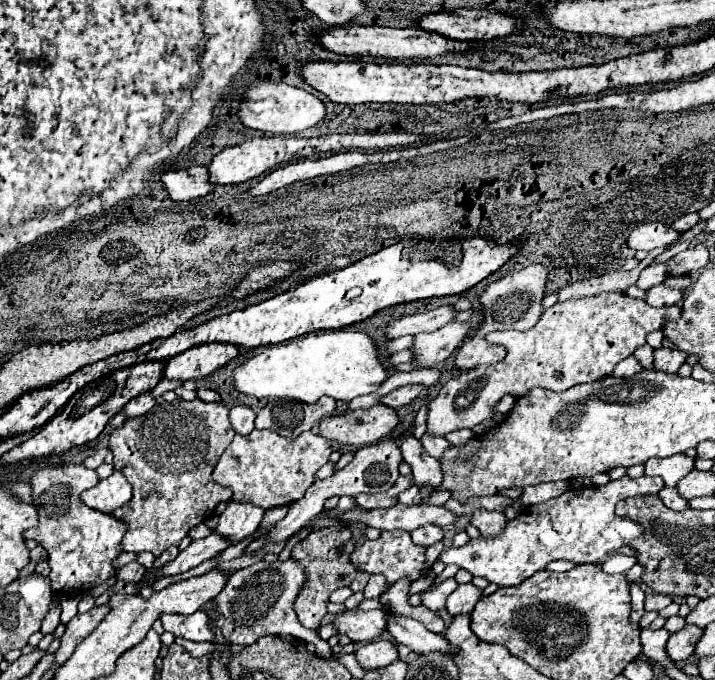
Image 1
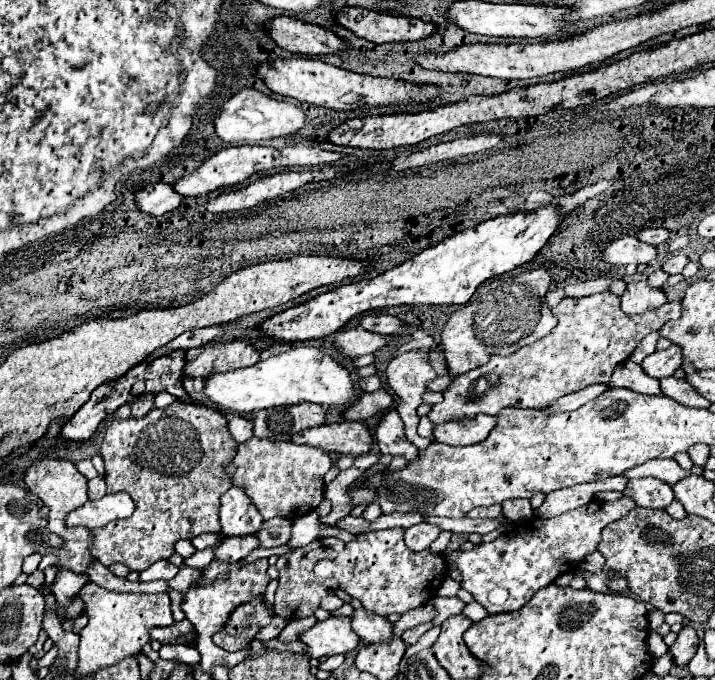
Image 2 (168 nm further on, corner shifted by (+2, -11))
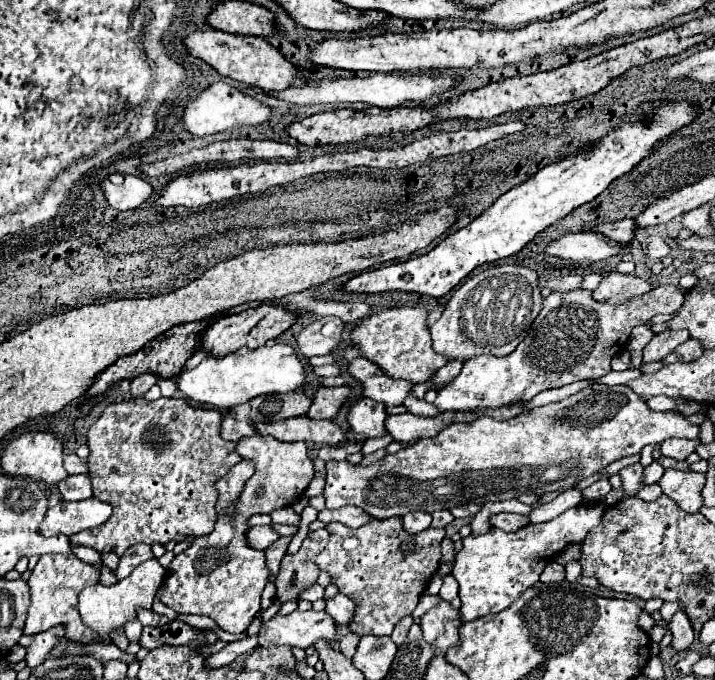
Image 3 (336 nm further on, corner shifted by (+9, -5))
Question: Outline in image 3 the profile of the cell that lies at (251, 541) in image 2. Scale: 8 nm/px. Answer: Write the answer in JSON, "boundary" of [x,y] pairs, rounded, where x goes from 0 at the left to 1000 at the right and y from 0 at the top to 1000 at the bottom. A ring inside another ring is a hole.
{"boundary":[[[352,774],[344,782],[344,797],[350,806],[355,809],[369,809],[375,806],[380,797],[386,797],[392,788],[380,779],[380,774]]]}

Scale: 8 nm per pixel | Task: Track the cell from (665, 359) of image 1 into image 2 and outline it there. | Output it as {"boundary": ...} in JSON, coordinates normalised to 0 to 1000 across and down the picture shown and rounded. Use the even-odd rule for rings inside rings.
{"boundary":[[[936,509],[930,515],[916,515],[913,521],[908,521],[899,529],[899,544],[910,553],[910,556],[930,556],[938,553],[955,532],[955,518],[952,509]]]}

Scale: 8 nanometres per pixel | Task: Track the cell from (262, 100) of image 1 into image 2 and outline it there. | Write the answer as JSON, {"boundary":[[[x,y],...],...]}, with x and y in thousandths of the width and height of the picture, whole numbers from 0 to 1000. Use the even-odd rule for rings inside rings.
{"boundary":[[[340,129],[331,138],[326,138],[306,162],[306,171],[301,171],[298,185],[301,197],[320,212],[362,212],[365,206],[379,206],[390,200],[407,200],[427,182],[427,168],[418,156],[410,156],[399,147],[382,147],[376,141],[368,141],[359,132]]]}

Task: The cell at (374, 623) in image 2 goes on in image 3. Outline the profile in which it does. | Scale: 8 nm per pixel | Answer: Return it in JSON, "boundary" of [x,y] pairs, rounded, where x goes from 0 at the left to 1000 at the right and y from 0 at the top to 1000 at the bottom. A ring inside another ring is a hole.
{"boundary":[[[470,874],[467,879],[456,882],[456,900],[470,912],[473,921],[490,921],[490,915],[495,912],[498,888],[487,876]]]}

